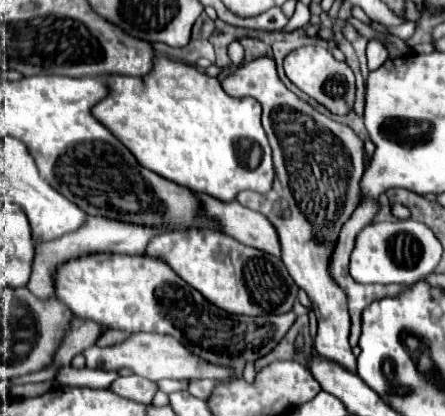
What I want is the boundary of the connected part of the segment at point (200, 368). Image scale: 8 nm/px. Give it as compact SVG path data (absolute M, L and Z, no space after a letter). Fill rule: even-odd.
M136 333L130 339L126 339L120 345L114 347L90 347L84 351L86 357L86 367L88 369L104 369L104 371L118 371L122 367L132 369L136 375L150 379L150 381L160 381L160 379L226 379L226 377L240 377L236 371L226 371L226 367L210 367L210 363L202 363L196 355L190 355L178 339L172 335L158 335L158 333Z

